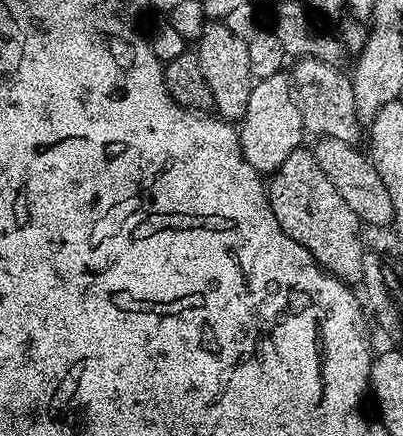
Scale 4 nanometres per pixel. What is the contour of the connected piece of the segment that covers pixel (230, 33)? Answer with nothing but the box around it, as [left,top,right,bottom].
[196,21,256,121]

